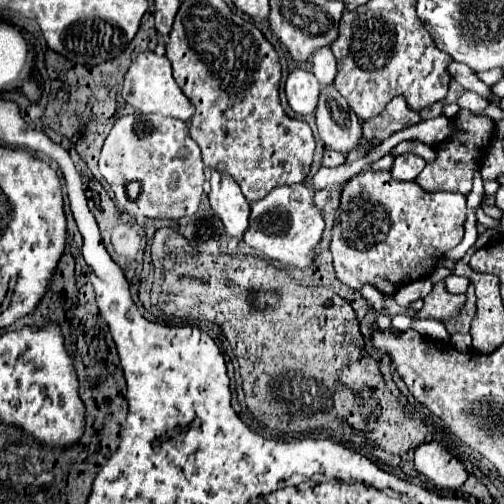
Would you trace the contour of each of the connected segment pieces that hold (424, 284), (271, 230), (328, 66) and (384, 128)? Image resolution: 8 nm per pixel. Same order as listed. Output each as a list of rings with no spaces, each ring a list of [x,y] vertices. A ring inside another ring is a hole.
[[[429,278],[419,279],[406,284],[397,290],[393,295],[397,303],[404,303],[405,297],[410,297],[410,304],[416,300],[423,299],[432,290],[433,283]]]
[[[291,184],[273,188],[263,200],[251,204],[251,228],[243,236],[245,244],[255,248],[259,254],[277,260],[285,266],[307,272],[313,268],[315,246],[323,238],[325,222],[313,204],[313,190],[305,184]]]
[[[327,46],[313,54],[313,74],[321,86],[333,86],[335,84],[335,76],[337,76],[335,58]]]
[[[395,96],[377,118],[363,122],[363,136],[367,142],[371,142],[371,140],[383,142],[391,134],[395,134],[407,126],[413,126],[419,120],[421,120],[419,114],[407,108],[405,98]]]

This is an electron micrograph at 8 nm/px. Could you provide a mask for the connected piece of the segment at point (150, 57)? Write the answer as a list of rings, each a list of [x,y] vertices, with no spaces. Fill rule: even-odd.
[[[141,52],[137,60],[131,64],[131,68],[125,74],[123,84],[123,98],[127,104],[131,104],[137,112],[143,114],[163,114],[169,118],[179,118],[183,122],[189,122],[195,108],[183,94],[183,90],[177,86],[173,74],[171,74],[171,62],[167,56],[157,56],[155,52]]]

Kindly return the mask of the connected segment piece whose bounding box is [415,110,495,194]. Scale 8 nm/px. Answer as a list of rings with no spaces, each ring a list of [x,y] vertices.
[[[459,110],[459,114],[453,118],[453,134],[437,146],[437,158],[433,162],[427,162],[425,170],[417,176],[417,184],[427,192],[459,192],[469,194],[473,188],[473,176],[475,170],[481,168],[481,162],[485,158],[485,152],[489,148],[487,140],[493,138],[495,122],[489,116],[473,114],[471,110]]]

